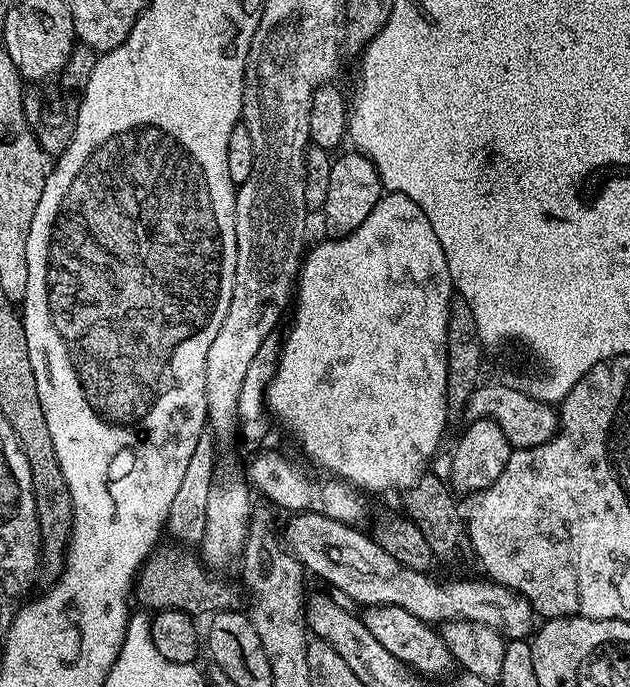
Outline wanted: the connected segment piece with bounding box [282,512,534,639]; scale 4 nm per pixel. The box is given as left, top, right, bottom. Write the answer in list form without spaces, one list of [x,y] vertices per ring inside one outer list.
[[[302,512],[287,517],[288,525],[282,528],[282,540],[296,561],[309,573],[325,580],[344,596],[357,600],[361,606],[400,606],[425,620],[431,626],[440,626],[449,620],[469,620],[490,626],[507,639],[527,639],[534,630],[532,605],[520,593],[500,584],[493,584],[487,578],[480,580],[458,580],[450,584],[439,584],[430,578],[428,572],[408,569],[386,554],[359,527],[334,522],[322,514]]]

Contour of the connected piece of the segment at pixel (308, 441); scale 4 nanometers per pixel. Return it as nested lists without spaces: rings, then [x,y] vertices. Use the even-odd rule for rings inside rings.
[[[400,192],[381,195],[374,210],[370,210],[370,218],[366,218],[366,222],[362,222],[362,226],[358,226],[354,234],[328,238],[325,241],[325,244],[318,245],[313,252],[311,249],[301,263],[300,275],[294,285],[296,313],[292,316],[292,325],[283,337],[277,372],[268,388],[266,408],[274,417],[275,423],[277,420],[300,443],[301,450],[318,467],[328,471],[326,473],[347,481],[348,484],[365,493],[392,492],[395,488],[405,490],[429,471],[428,463],[431,462],[432,455],[439,450],[440,439],[444,436],[444,427],[450,419],[446,394],[446,370],[448,369],[446,334],[450,306],[454,299],[450,266],[446,262],[442,242],[438,242],[438,234],[434,234],[434,226],[430,226],[430,218],[422,214],[422,206],[418,206],[418,202],[406,198]]]

